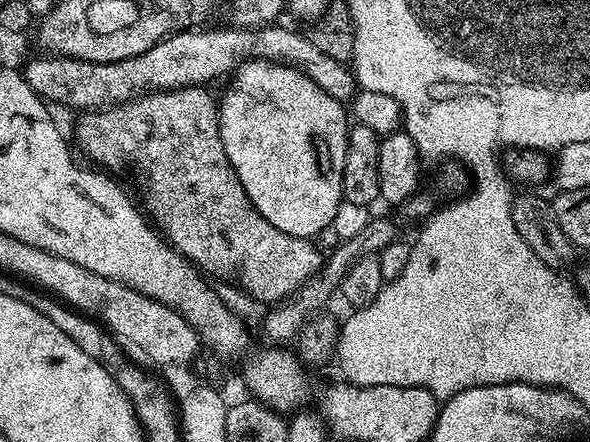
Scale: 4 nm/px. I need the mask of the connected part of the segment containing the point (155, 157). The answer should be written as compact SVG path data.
M207 86L175 87L173 91L150 91L147 95L140 96L139 99L131 99L128 103L119 103L116 107L105 107L102 111L85 111L77 118L80 120L76 123L77 144L75 143L75 146L77 148L80 146L97 163L95 164L97 168L116 173L114 171L129 167L144 182L144 197L153 213L156 214L157 220L155 219L155 222L157 224L160 222L168 230L167 240L189 263L199 268L205 276L217 275L220 279L240 278L240 287L246 294L253 295L260 303L279 305L293 298L304 284L310 282L317 275L320 271L322 254L320 255L320 251L315 247L315 242L312 239L294 237L290 233L282 233L282 229L274 229L274 225L270 225L270 221L266 221L266 217L262 217L262 213L258 213L258 209L254 209L250 197L246 197L246 189L242 189L242 185L238 181L238 173L234 173L234 169L226 157L226 149L222 145L222 133L220 132L218 99L215 94L212 96L208 91L211 90Z

